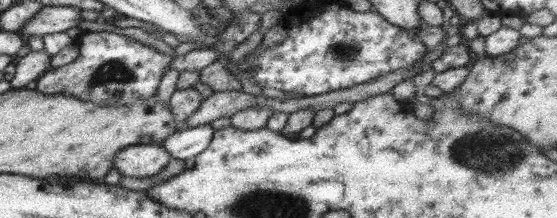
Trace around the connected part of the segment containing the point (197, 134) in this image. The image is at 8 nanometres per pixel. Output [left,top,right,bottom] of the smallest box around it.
[161,125,213,160]

